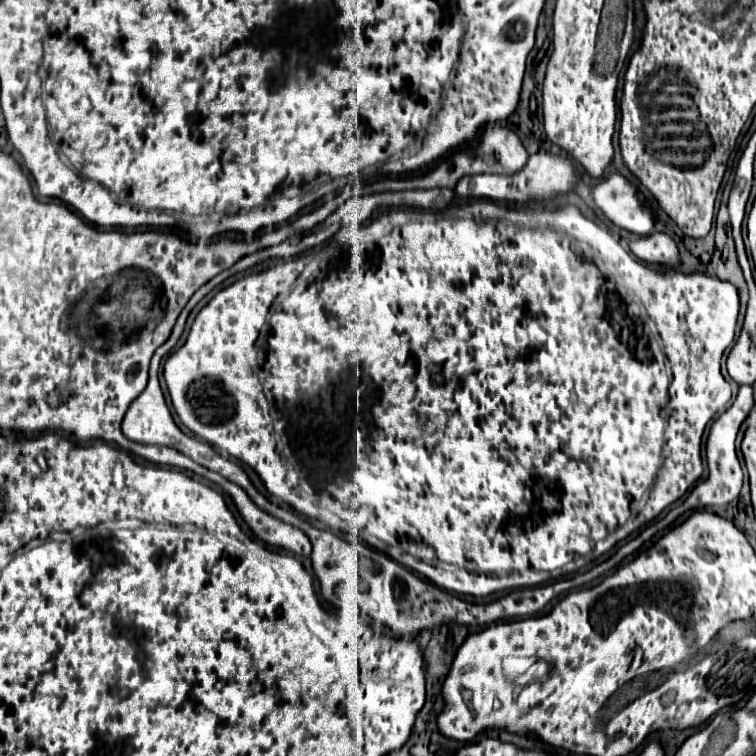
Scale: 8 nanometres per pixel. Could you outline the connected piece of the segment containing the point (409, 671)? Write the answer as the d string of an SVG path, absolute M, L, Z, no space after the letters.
M371 637L359 653L359 681L363 689L363 717L365 747L381 745L401 721L409 721L425 703L423 657L419 645L413 641L397 641L389 637Z

